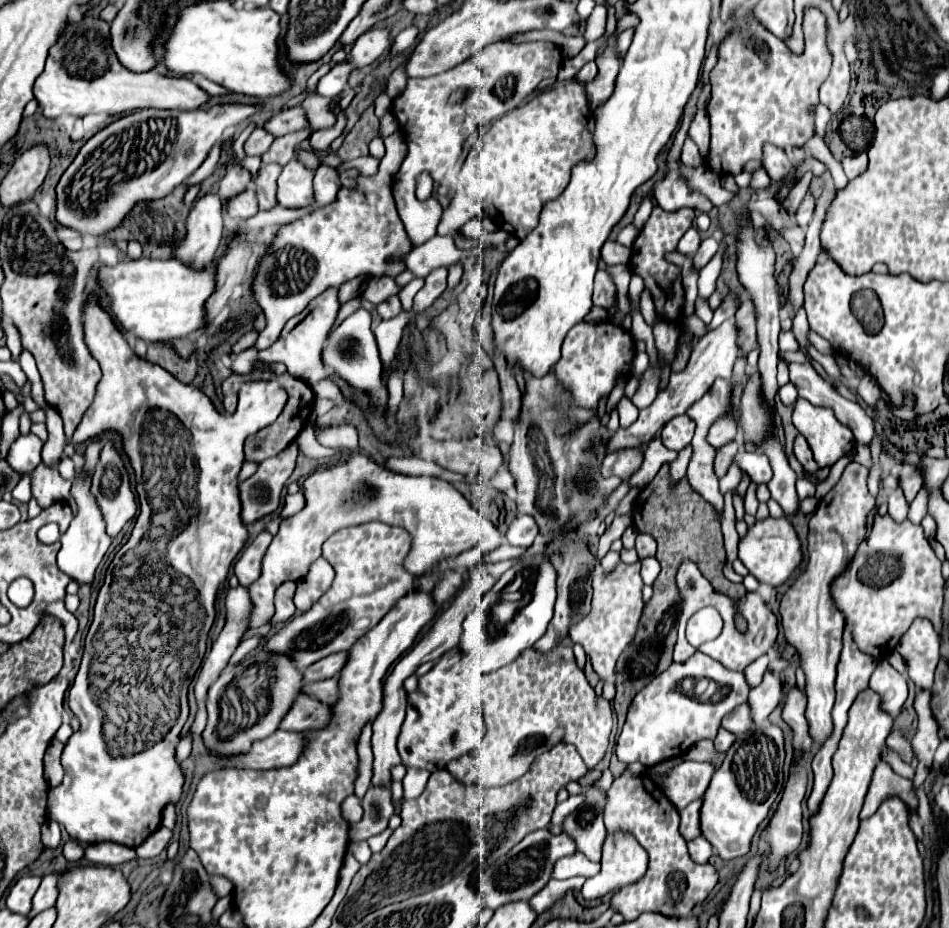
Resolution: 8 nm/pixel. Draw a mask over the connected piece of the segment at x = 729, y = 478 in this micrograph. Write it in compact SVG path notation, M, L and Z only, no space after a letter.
M730 465L730 469L728 469L728 473L720 479L720 493L722 495L726 495L728 491L732 491L738 483L740 483L740 477L742 477L742 471L740 471L740 467L736 467L736 465Z

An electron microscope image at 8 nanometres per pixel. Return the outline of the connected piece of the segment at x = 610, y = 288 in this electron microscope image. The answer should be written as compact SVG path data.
M598 271L594 277L594 305L608 309L614 303L614 295L616 295L616 285L612 281L612 277L606 271Z

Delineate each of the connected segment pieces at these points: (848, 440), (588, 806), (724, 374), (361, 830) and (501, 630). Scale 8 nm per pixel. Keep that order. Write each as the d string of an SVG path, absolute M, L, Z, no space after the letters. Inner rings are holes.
M798 397L794 403L792 423L806 437L820 469L832 467L854 447L852 431L834 417L832 409L814 407L806 399Z
M588 789L586 803L572 811L562 825L564 833L576 843L576 851L584 853L590 861L600 861L600 843L606 835L606 827L602 821L604 799L606 793Z
M734 319L730 321L724 321L720 327L716 329L710 329L704 337L698 339L696 347L692 349L692 355L690 355L690 361L688 361L688 367L676 375L670 375L670 383L668 387L656 397L656 401L642 409L640 411L640 417L636 419L636 423L632 423L630 427L626 429L618 429L614 431L614 435L608 439L608 445L606 445L606 453L614 453L614 451L620 451L620 449L632 449L632 447L640 447L640 445L646 445L650 439L654 439L654 435L676 415L682 415L686 413L686 409L696 403L698 399L702 399L710 387L714 385L714 381L718 377L722 379L730 379L732 375L732 367L734 367L734 361L738 357L738 345L736 345L736 329L734 329Z
M378 787L368 789L368 793L362 799L362 807L364 807L364 817L358 823L350 825L352 841L362 841L382 833L388 827L388 819L394 813L390 791L380 791Z
M538 553L534 557L526 557L516 561L494 587L494 593L486 595L478 609L476 617L472 621L464 621L464 633L460 639L458 649L464 651L470 659L482 661L482 667L486 667L486 673L492 673L506 663L512 663L516 655L520 655L522 649L532 647L544 633L546 627L554 615L554 603L556 603L556 569L548 555ZM510 601L514 603L514 617L508 623L498 623L494 617L494 605Z

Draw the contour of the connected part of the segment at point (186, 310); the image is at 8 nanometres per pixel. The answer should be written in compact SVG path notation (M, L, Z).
M140 257L136 261L120 261L114 267L100 267L98 269L98 283L106 291L110 303L108 311L118 321L122 333L132 333L136 339L146 343L150 341L168 341L176 337L188 337L204 327L204 303L214 293L214 271L216 267L210 265L204 271L192 271L188 265L178 263L178 259L150 259Z

